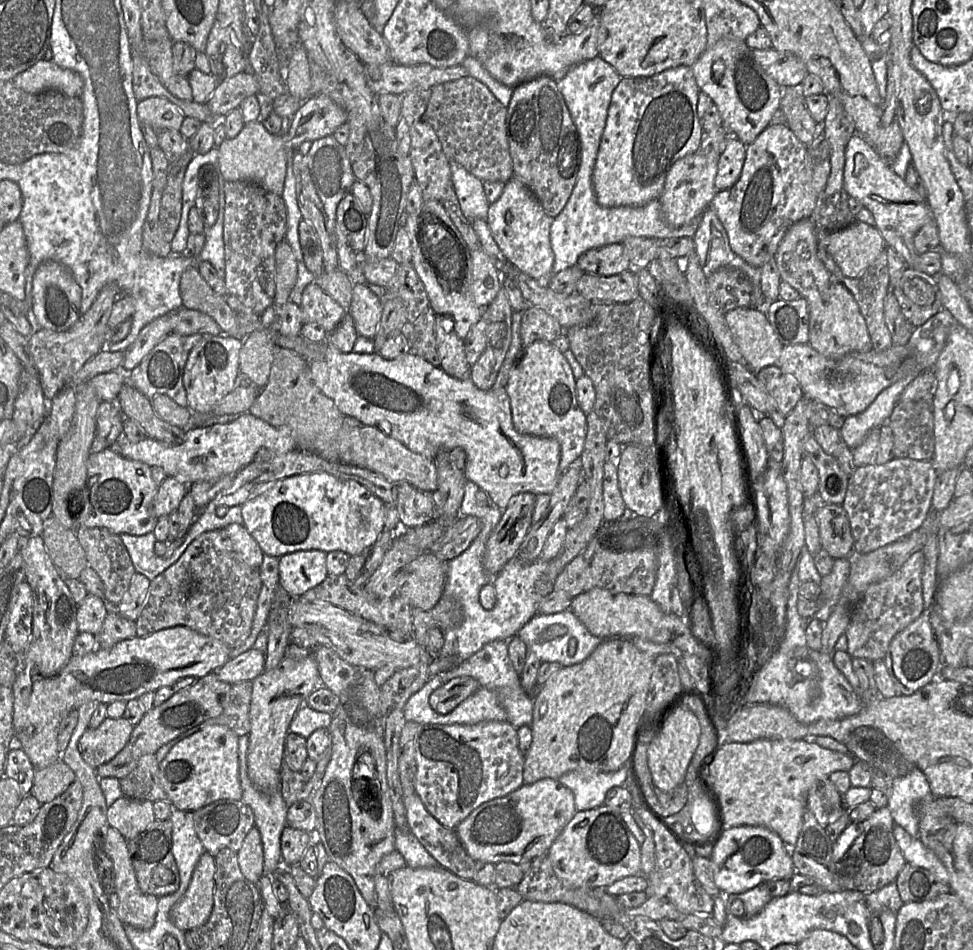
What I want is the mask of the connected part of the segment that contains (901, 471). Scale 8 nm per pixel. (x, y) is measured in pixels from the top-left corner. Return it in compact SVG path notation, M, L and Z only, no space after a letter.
M894 458L885 464L858 467L850 477L846 497L842 504L845 509L854 538L853 552L866 554L908 536L922 527L932 509L932 498L937 471L929 460Z

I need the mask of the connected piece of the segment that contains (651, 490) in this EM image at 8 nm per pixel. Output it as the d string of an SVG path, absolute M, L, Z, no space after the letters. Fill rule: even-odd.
M622 445L618 482L627 509L644 518L656 517L665 507L667 496L659 479L654 446Z

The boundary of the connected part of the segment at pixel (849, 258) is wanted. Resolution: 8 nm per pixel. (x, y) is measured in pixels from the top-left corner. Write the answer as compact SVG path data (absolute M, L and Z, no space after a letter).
M855 220L847 227L820 234L820 245L847 278L857 278L886 249L876 227Z

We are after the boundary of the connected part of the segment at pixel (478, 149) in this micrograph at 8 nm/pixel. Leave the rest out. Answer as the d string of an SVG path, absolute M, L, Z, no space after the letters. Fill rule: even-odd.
M470 76L431 88L427 120L433 126L448 160L454 160L482 181L506 183L514 177L507 139L505 107L481 81Z

